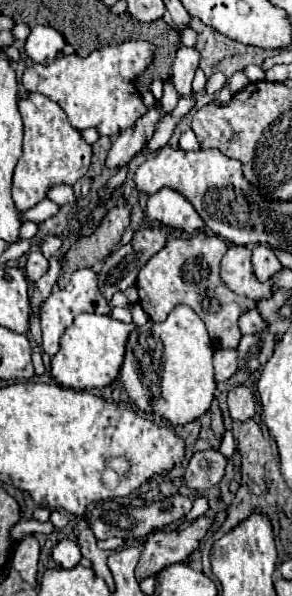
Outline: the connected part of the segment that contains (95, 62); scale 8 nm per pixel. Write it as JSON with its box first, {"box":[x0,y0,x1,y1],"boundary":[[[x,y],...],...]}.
{"box":[23,41,155,135],"boundary":[[[127,41],[115,47],[101,47],[89,57],[59,55],[49,65],[33,65],[23,73],[27,91],[37,91],[53,99],[67,113],[69,123],[83,131],[95,127],[99,135],[117,135],[135,125],[147,113],[143,99],[135,87],[135,77],[153,63],[155,45],[149,41]]]}

